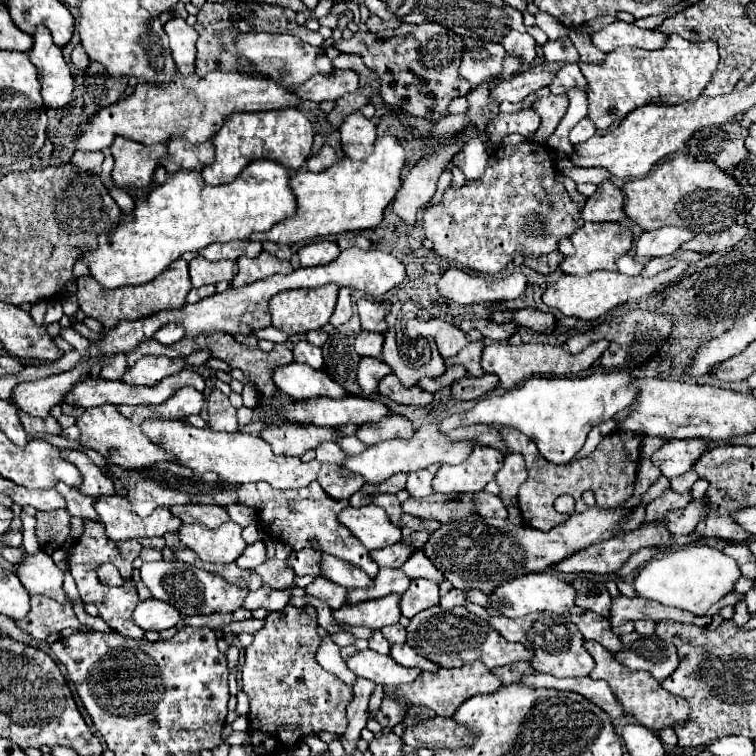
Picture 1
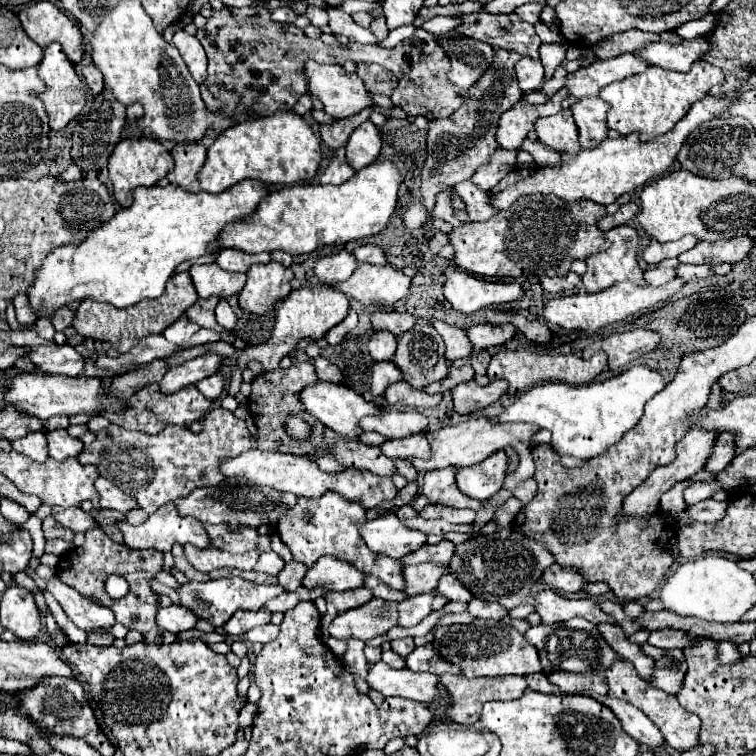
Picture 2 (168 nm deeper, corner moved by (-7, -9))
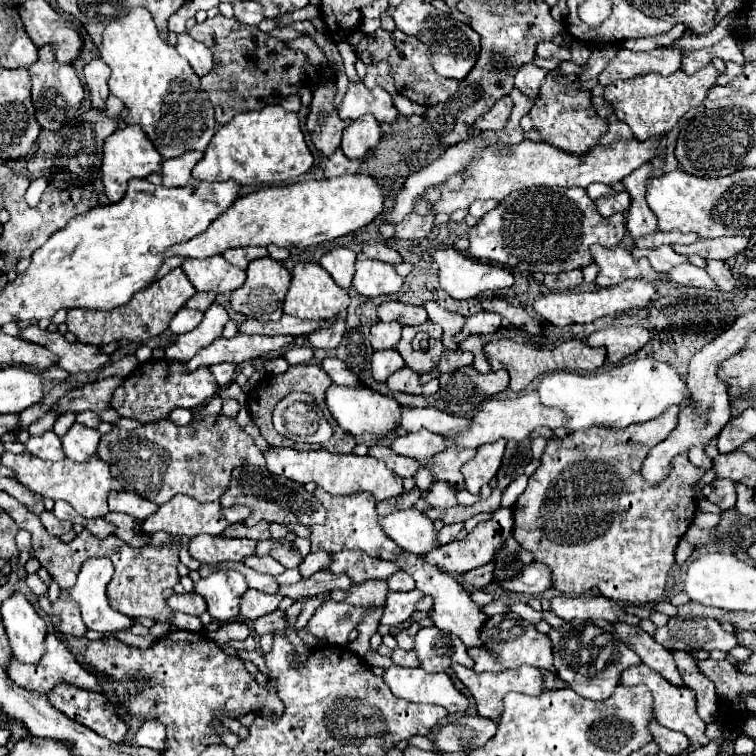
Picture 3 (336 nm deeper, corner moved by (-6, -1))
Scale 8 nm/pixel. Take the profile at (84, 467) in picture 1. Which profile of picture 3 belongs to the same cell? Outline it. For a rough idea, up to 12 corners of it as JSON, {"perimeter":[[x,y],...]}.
{"perimeter":[[132,492],[108,496],[112,512],[144,520],[158,510]]}

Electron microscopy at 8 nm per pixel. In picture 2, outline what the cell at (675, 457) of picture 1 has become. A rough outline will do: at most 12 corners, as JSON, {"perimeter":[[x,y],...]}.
{"perimeter":[[721,432],[705,470],[721,472],[735,456],[733,432]]}

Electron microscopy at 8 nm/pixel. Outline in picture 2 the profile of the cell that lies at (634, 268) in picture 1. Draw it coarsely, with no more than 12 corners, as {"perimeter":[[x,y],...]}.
{"perimeter":[[649,268],[645,280],[663,286],[677,278],[675,268]]}

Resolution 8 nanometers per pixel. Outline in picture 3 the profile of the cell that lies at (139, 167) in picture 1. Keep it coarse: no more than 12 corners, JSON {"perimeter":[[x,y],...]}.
{"perimeter":[[140,126],[104,142],[102,182],[110,202],[130,178],[160,172],[162,156]]}

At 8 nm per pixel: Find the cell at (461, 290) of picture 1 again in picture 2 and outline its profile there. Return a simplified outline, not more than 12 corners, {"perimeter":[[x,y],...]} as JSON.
{"perimeter":[[447,266],[445,298],[457,312],[513,302],[517,282],[491,282]]}

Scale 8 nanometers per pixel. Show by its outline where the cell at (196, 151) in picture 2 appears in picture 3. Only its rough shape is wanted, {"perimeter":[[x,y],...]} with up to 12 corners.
{"perimeter":[[198,150],[162,162],[164,186],[188,186],[194,164],[202,158]]}

